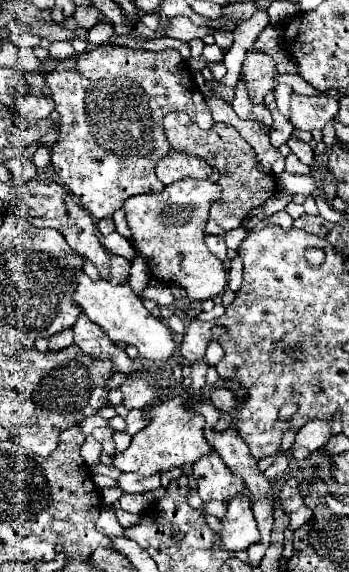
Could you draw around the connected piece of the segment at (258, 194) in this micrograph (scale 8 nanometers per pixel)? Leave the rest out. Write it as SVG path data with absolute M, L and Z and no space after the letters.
M170 112L170 114L166 114L164 128L166 128L166 136L168 136L168 142L170 142L172 148L204 158L222 176L226 172L224 196L220 200L212 202L210 218L208 218L208 224L204 228L204 234L224 236L228 230L242 226L242 220L248 216L248 212L262 206L268 198L274 196L274 192L276 192L274 176L262 172L262 166L256 160L254 148L236 132L236 128L218 122L210 130L202 130L190 120L190 116L186 112Z

